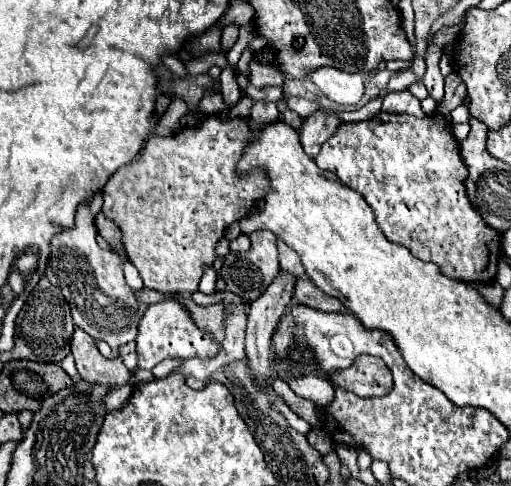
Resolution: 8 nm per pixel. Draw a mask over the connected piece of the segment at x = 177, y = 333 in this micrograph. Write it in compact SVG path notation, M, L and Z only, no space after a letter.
M164 300L160 304L148 306L148 310L144 312L144 316L140 320L138 338L136 338L138 368L152 370L158 362L168 360L168 358L184 360L184 358L194 358L194 356L198 356L198 358L216 356L218 350L220 350L220 344L212 342L208 332L198 330L196 324L192 322L190 314L184 310L184 306L174 300Z

